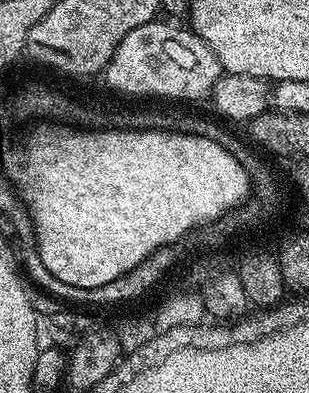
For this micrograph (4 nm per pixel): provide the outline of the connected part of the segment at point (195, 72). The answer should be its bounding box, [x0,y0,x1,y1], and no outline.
[102,18,222,100]

